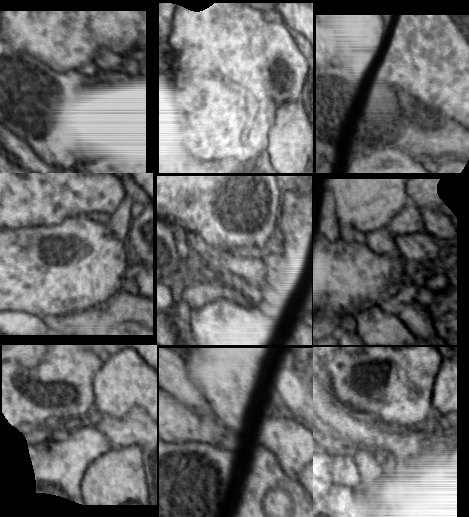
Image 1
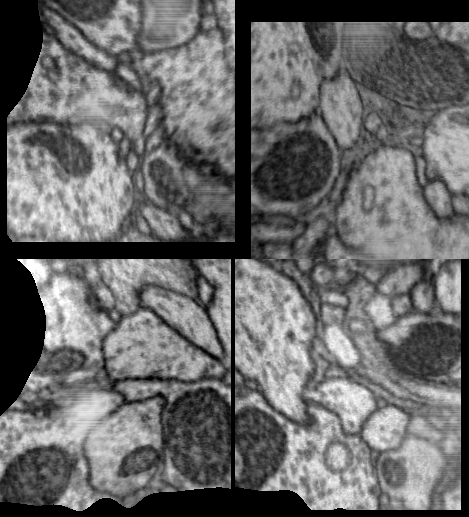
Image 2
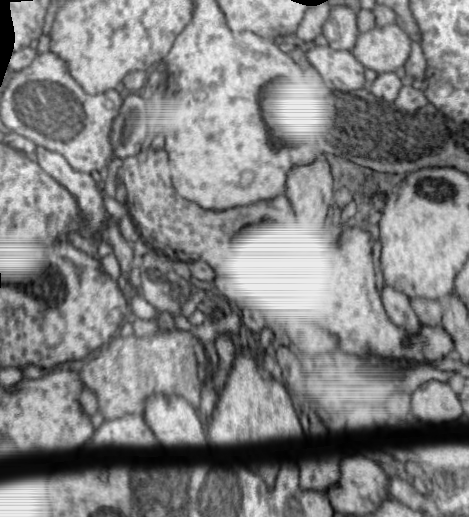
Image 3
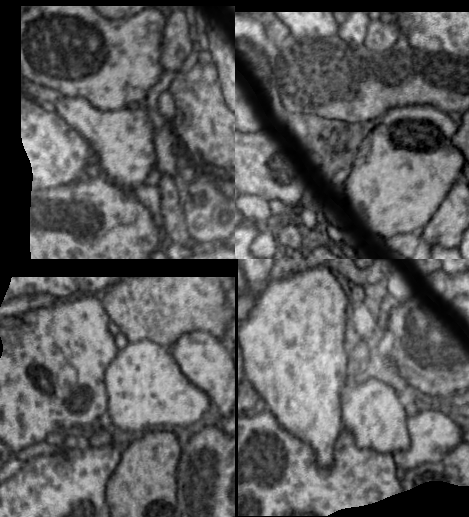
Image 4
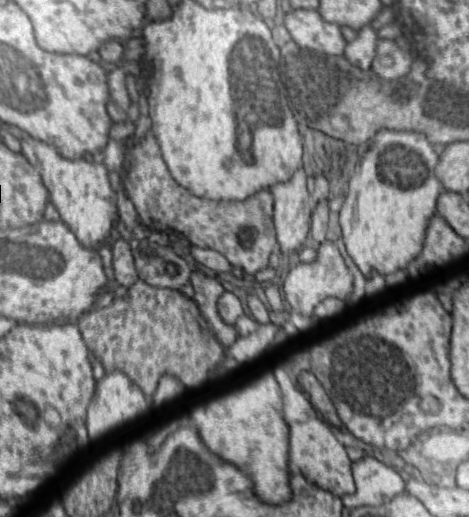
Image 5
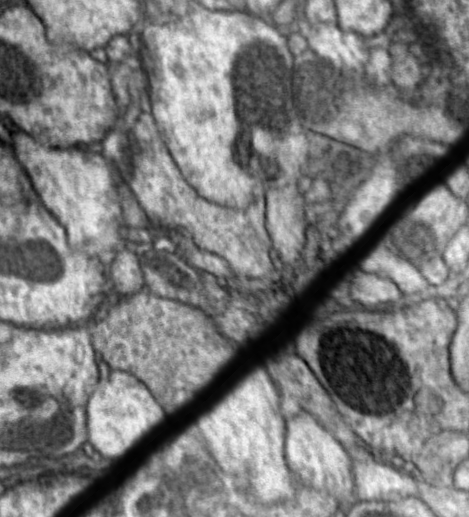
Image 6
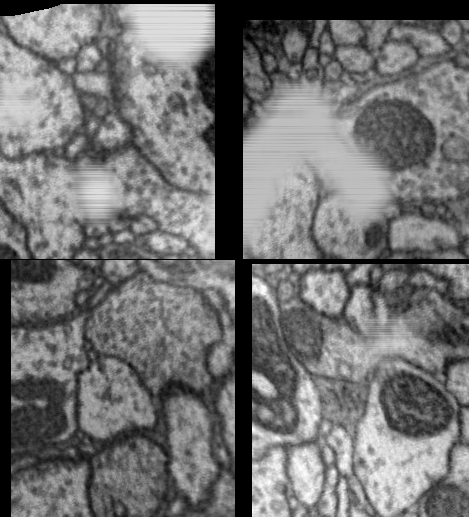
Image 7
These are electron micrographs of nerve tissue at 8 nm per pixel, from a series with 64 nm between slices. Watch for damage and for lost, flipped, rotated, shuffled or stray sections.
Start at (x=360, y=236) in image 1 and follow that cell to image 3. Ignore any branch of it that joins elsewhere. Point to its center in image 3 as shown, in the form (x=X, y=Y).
(x=429, y=313)

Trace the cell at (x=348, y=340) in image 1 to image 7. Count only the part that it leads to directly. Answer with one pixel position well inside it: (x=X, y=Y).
(x=356, y=59)

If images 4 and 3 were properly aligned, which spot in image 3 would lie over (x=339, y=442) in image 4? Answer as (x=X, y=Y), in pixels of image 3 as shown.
(x=282, y=481)

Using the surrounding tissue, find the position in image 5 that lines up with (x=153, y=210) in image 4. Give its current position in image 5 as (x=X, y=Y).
(x=107, y=258)

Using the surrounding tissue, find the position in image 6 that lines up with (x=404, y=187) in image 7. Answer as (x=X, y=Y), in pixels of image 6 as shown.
(x=375, y=435)

